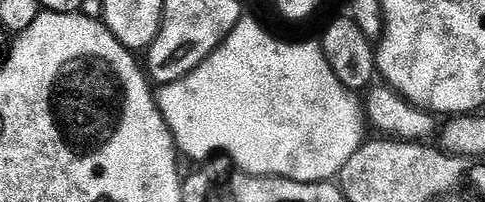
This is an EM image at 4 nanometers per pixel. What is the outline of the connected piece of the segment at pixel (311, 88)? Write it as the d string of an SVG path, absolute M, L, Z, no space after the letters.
M244 17L239 20L230 33L227 34L221 46L206 59L201 66L195 68L183 79L176 83L164 83L158 88L157 102L159 111L166 120L171 132L175 137L175 144L184 156L191 159L207 159L210 155L215 155L220 151L223 155L228 155L236 163L240 172L249 175L266 175L276 179L292 179L302 183L326 183L334 180L342 171L344 165L351 160L353 153L357 153L365 142L363 136L363 125L365 126L365 107L358 99L356 92L348 91L341 81L333 73L329 61L325 57L322 46L315 43L282 43L279 39L274 39L261 24L255 19Z

